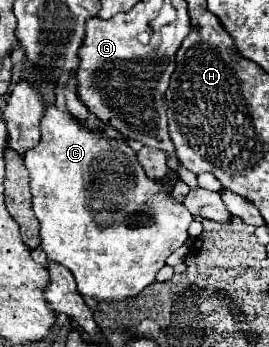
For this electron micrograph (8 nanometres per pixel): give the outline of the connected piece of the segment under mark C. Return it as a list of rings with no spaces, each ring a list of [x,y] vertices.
[[[47,106],[47,112],[41,120],[41,140],[33,150],[27,150],[25,156],[25,166],[29,170],[29,178],[31,178],[31,194],[33,194],[33,210],[37,214],[37,220],[41,224],[41,248],[45,250],[49,260],[55,260],[59,264],[63,264],[65,268],[69,268],[77,280],[77,290],[79,294],[91,296],[95,300],[107,300],[107,302],[117,302],[117,300],[125,300],[129,296],[137,296],[145,286],[149,286],[155,280],[155,274],[161,266],[165,266],[165,260],[179,248],[183,246],[183,242],[187,240],[187,228],[193,220],[191,212],[173,198],[171,190],[161,182],[161,180],[153,180],[145,174],[143,166],[139,164],[137,152],[127,144],[127,140],[123,136],[119,138],[109,138],[103,130],[91,130],[87,126],[83,126],[75,116],[71,116],[69,112],[59,110],[57,106]]]

